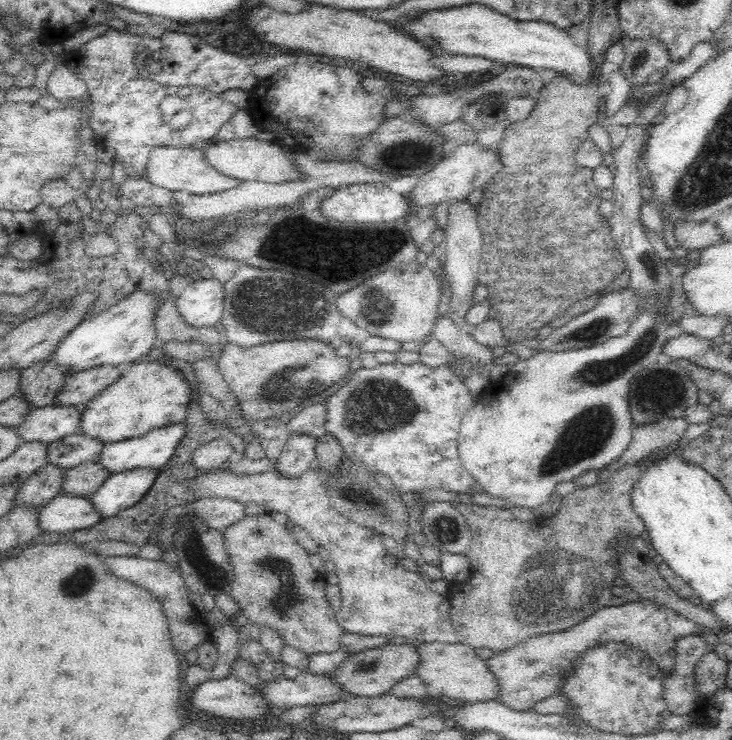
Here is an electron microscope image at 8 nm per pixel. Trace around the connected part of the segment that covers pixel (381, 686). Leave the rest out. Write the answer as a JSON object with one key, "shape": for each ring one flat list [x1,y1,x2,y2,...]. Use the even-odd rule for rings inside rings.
{"shape":[[409,643,403,645,386,644,378,648,366,649,350,653,330,669,325,675,340,689,346,691,349,697,377,697,387,694,401,678,413,674,419,661,415,648]]}

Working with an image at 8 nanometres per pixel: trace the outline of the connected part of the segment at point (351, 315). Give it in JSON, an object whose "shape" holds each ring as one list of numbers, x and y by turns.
{"shape":[[416,259,408,266,400,266,407,272,403,276,396,275,396,268,390,268,390,271,368,278,363,284,357,288,344,292,337,296,340,315,350,319,358,328,363,328,370,335,380,337,382,339,394,340,400,344,407,342,424,341,431,335,431,330,437,318,436,311,438,309,441,292,440,286,437,284,437,276,424,267,416,265]]}

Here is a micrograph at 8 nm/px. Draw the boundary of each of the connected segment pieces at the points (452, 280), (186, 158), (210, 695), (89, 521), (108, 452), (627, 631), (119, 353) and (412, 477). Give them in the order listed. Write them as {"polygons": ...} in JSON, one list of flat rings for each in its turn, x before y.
{"polygons":[[[468,199,451,201,448,205,447,220,443,227,445,234,445,275,450,287,451,303,448,311,459,326,464,326,467,311,473,306,472,291,478,286,478,274,481,261,481,232,477,225,477,209]],[[155,146,151,148,146,177,150,184,166,188,170,192,188,192,192,195,210,194,232,188,242,180,216,172,203,157,203,149]],[[233,676,209,678,189,692,193,709,225,719,260,718,270,708,259,690]],[[58,494,39,509,38,526,41,533,60,535,88,528,102,520,92,508,89,498]],[[184,422,152,430,140,438,110,442,100,449,97,462,109,474,128,470,158,470,168,460,183,435]],[[639,599,621,606,609,605,608,608,601,608,564,632,526,638,514,648,494,652,485,663,497,682,499,691,494,699,512,710,522,712,531,710,539,700,559,692,563,674,571,667,573,658,584,652,585,648,604,641,620,641,638,646,644,649,664,672,670,673,676,664,676,640,686,635,704,635,706,632,711,630,688,620,666,605]],[[135,293,99,316,84,319,58,342,58,346,50,356,51,362,58,368,69,370,70,374,98,366,110,365,123,368,131,364,140,355,158,346,153,320,163,299,158,301,156,296,150,293]],[[450,363,436,368,425,364,379,364,373,368,362,367,353,371,346,383,324,401,326,422,324,432,331,434,350,460,361,462,371,476,384,474,391,480,392,488,404,495,421,493,433,488,466,492,476,499,485,500,483,488,461,465,456,448,458,426,464,414,472,408,474,400,458,378,457,369]]]}

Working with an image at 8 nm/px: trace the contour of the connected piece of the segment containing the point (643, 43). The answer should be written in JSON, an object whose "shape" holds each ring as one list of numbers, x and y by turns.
{"shape":[[622,40,624,62,620,71,631,81,631,86,647,82,648,76,662,71,670,62,668,49,657,40]]}

